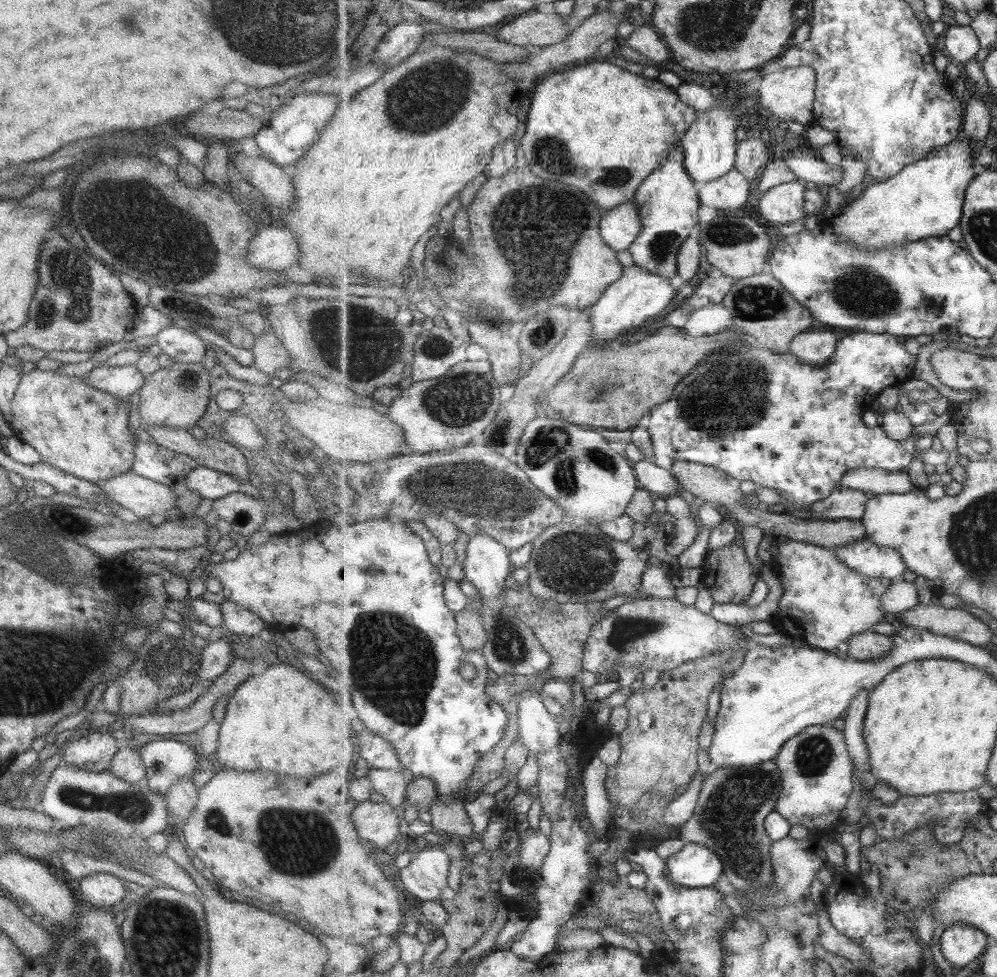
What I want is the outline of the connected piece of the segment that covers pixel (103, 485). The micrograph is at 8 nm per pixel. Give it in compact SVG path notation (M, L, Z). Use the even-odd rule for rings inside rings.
M131 470L97 484L108 500L139 517L161 514L177 507L179 492L173 492L173 487L133 474Z

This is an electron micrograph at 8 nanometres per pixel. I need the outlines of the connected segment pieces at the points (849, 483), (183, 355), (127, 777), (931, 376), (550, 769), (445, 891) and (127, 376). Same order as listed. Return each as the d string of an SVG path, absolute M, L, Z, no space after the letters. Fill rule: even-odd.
M859 468L850 471L841 484L844 487L862 490L867 495L908 493L915 489L911 476L902 471L887 472L881 468Z
M173 324L165 326L154 339L161 353L167 355L174 363L200 362L206 351L199 336Z
M120 744L111 757L111 774L127 783L135 785L144 779L145 769L137 749Z
M940 340L934 341L932 344L922 344L917 356L917 367L914 373L914 378L927 382L931 387L934 387L940 394L952 401L962 403L964 400L975 400L980 396L977 390L956 392L953 388L946 386L939 380L939 375L935 373L934 366L931 363L932 355L939 351L945 350L951 343L949 341L943 342Z
M560 745L537 754L541 773L539 773L539 798L543 813L549 821L558 820L567 787L569 787L569 768Z
M426 846L407 868L396 874L407 890L407 898L418 905L423 901L443 900L449 896L449 866L451 858L445 850L439 846Z
M134 365L99 366L81 379L85 379L89 386L100 392L113 394L122 399L136 393L144 384L145 376Z

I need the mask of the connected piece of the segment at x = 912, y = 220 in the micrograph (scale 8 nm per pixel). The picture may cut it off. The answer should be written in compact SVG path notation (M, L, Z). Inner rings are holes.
M962 137L931 151L931 155L927 158L907 165L897 176L869 186L859 198L847 203L841 214L831 219L835 233L841 239L847 239L867 249L899 247L931 236L947 236L949 230L959 226L967 188L979 173L980 169L975 165L977 149L978 145L975 142Z

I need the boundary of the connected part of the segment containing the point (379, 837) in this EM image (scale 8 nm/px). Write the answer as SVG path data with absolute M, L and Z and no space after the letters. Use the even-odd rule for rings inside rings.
M387 802L361 803L354 811L352 820L360 838L382 850L394 846L395 840L400 836L400 830L404 827L399 812Z

